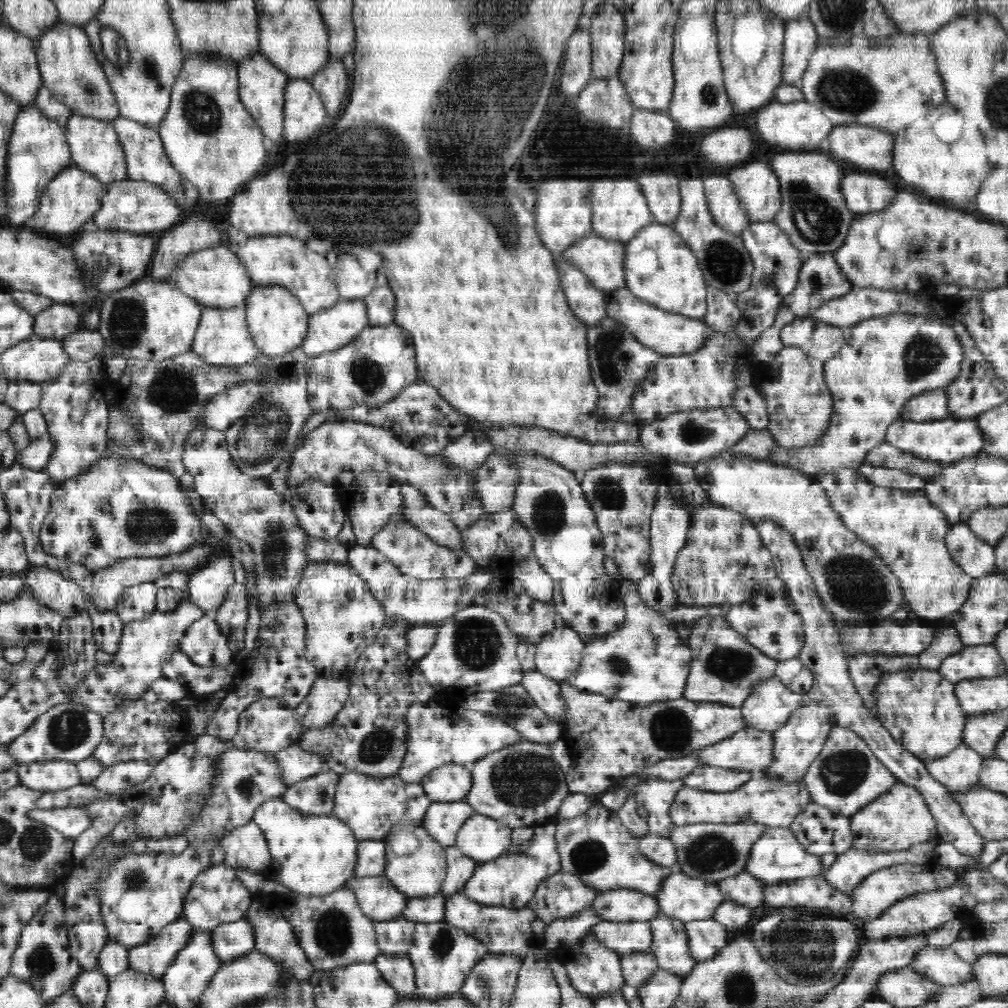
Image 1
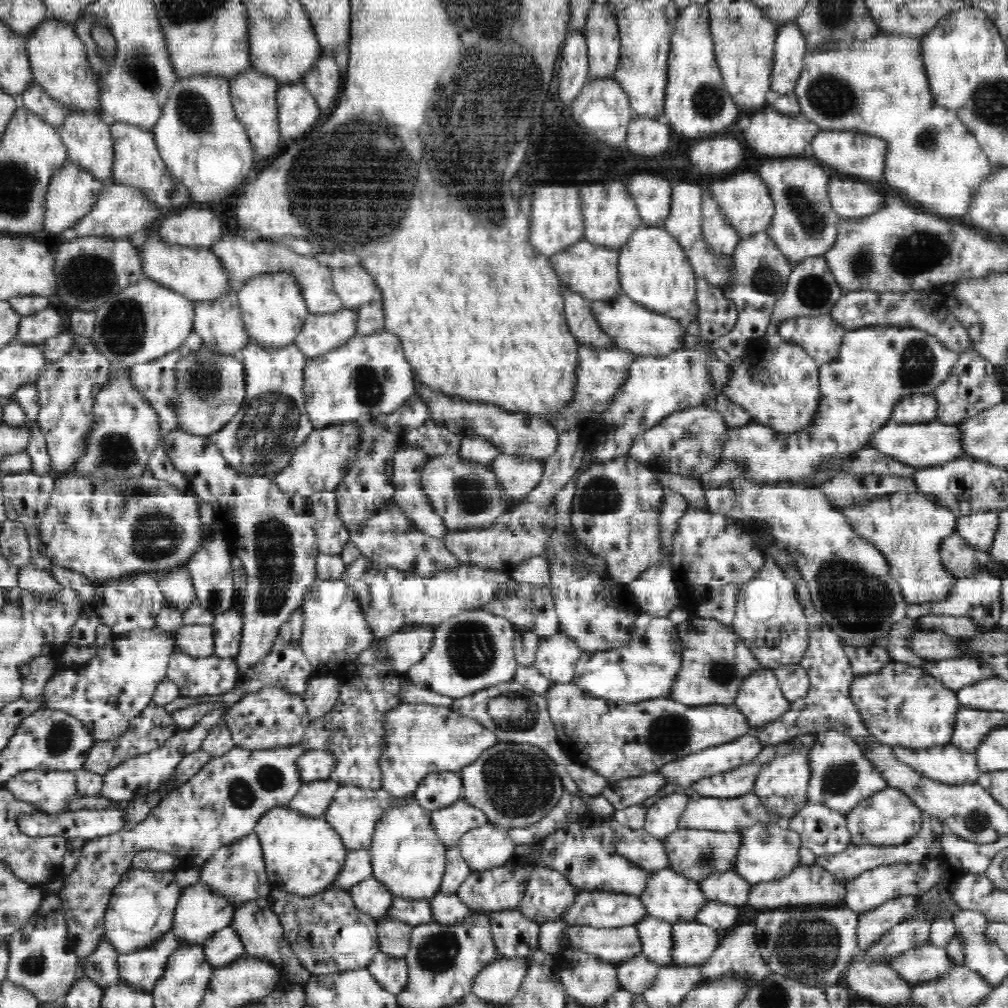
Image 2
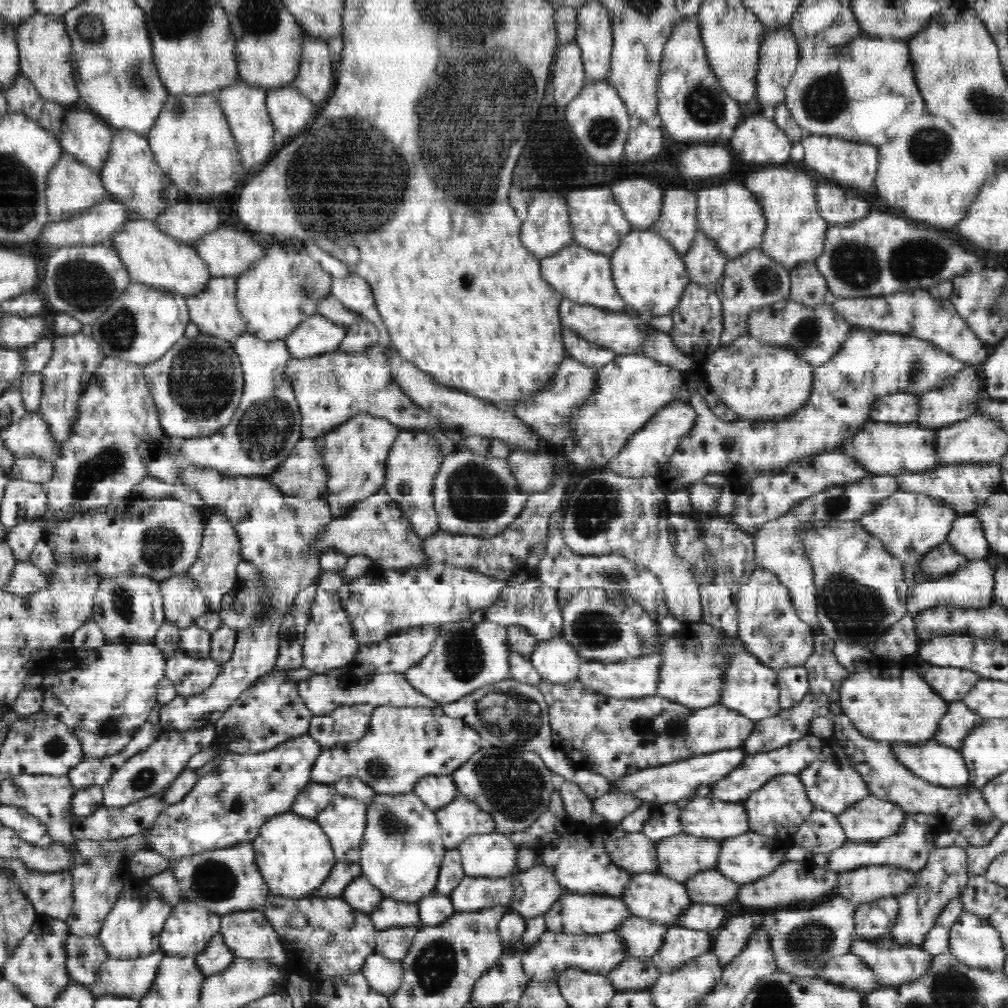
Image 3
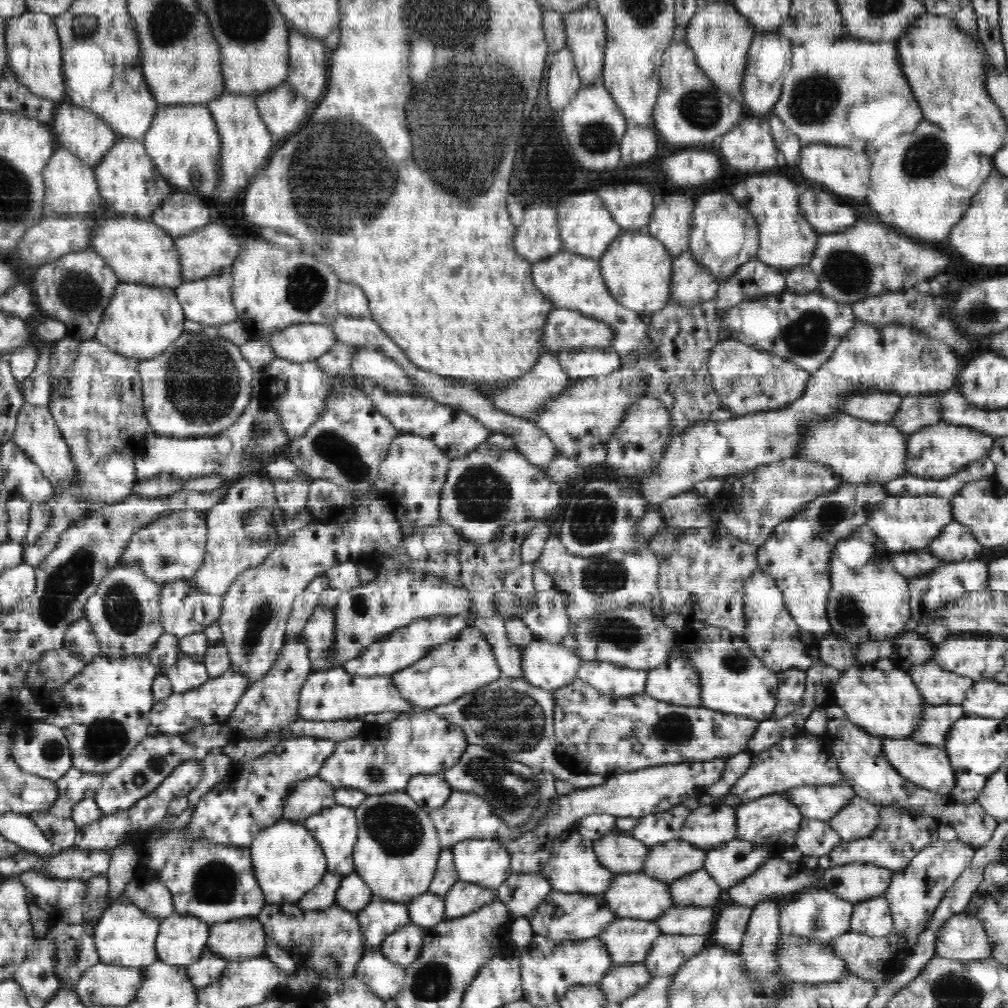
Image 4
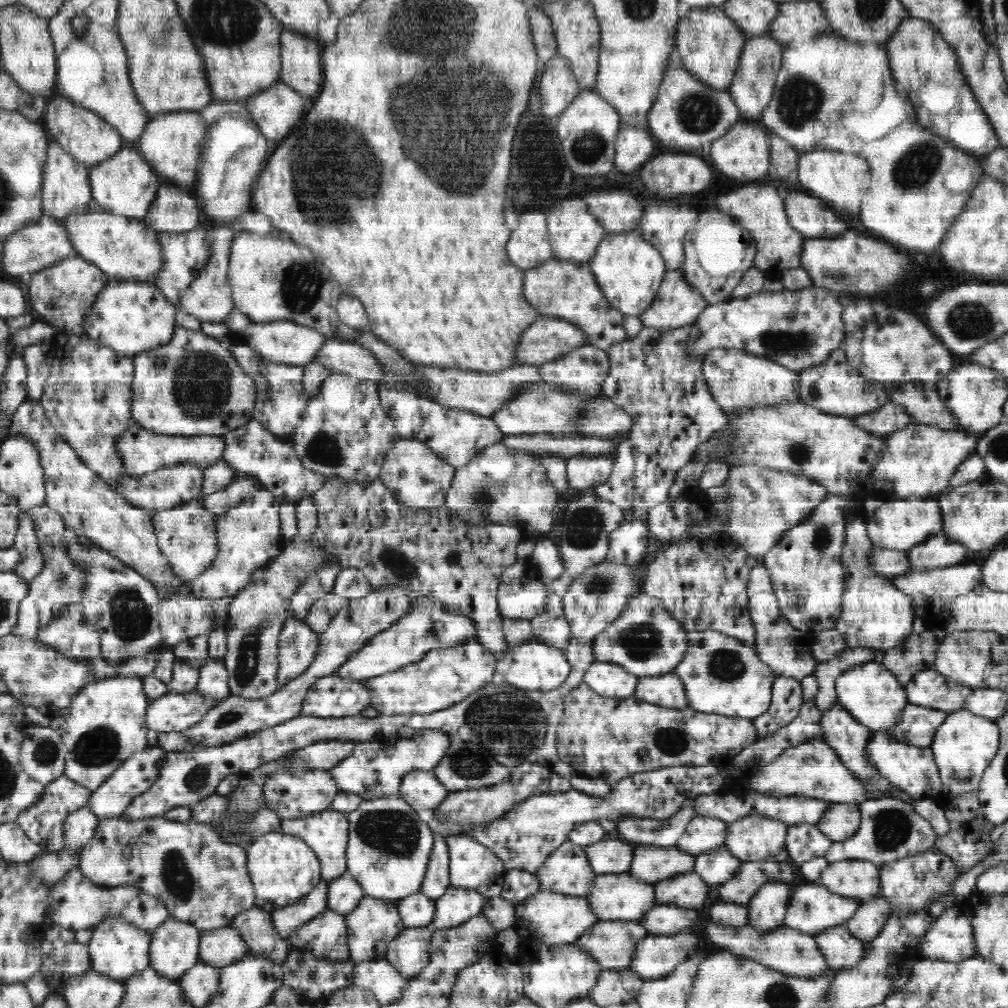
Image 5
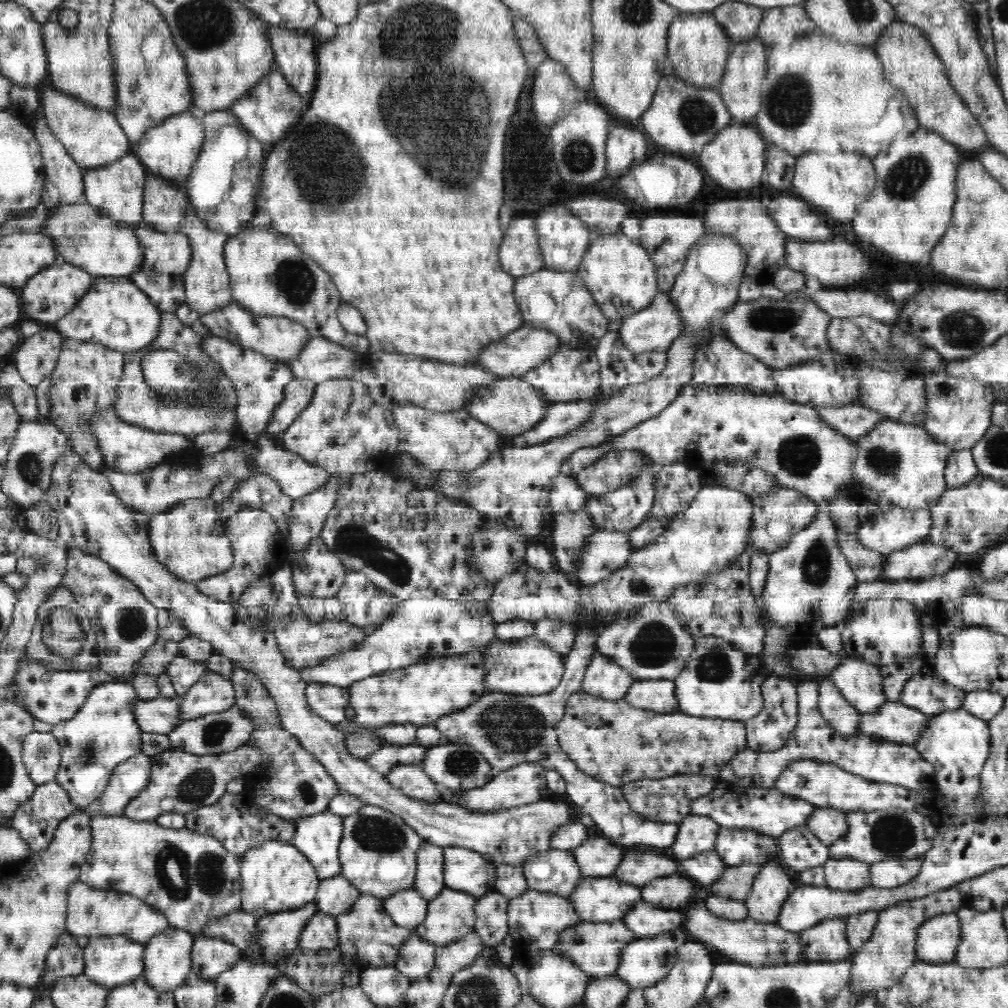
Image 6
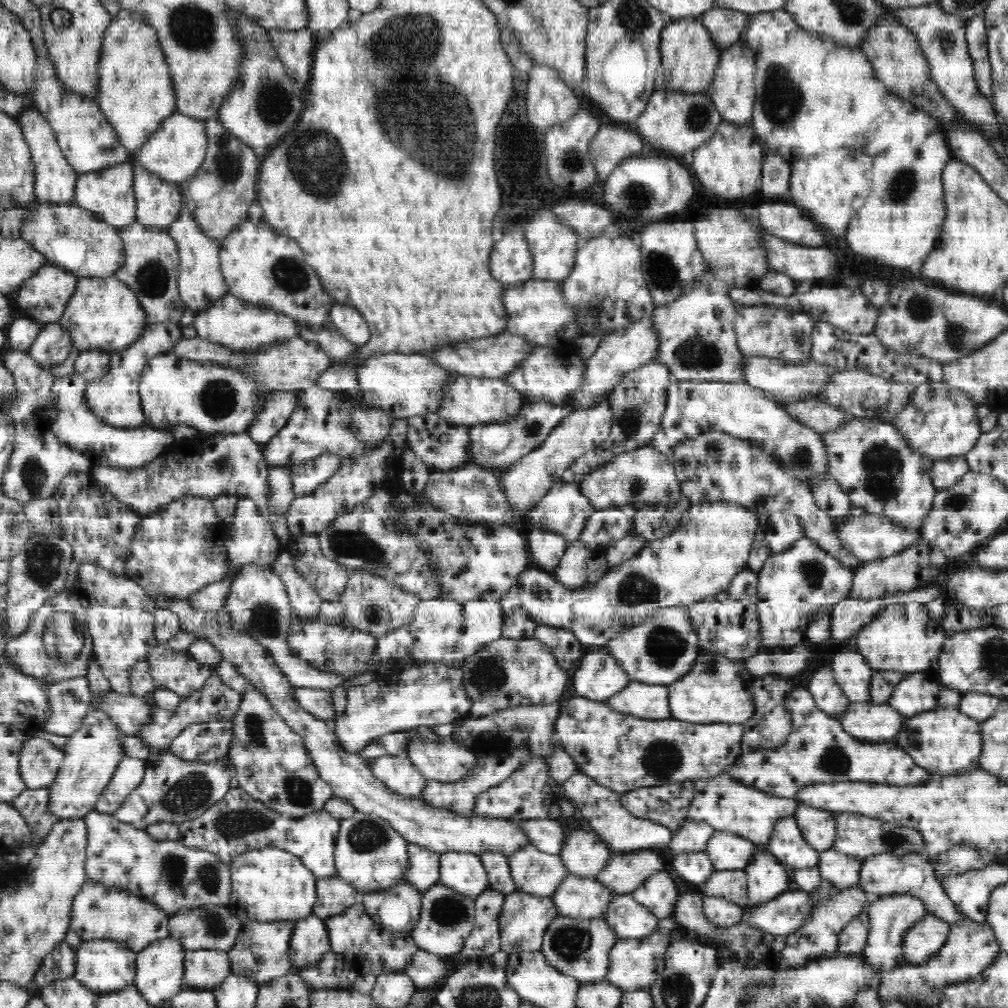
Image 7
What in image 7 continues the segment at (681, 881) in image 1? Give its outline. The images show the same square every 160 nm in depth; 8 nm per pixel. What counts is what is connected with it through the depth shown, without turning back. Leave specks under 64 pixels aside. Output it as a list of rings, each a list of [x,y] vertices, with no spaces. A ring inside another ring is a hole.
[[[566,875],[566,880],[550,897],[559,917],[582,920],[603,919],[616,893],[608,891],[594,878]]]

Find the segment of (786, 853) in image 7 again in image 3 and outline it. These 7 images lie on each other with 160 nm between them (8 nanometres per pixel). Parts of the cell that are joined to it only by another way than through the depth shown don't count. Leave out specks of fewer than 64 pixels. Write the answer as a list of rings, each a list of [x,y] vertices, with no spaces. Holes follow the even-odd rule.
[[[813,810],[790,837],[790,842],[807,848],[811,855],[832,852],[848,840],[836,814],[826,810]]]

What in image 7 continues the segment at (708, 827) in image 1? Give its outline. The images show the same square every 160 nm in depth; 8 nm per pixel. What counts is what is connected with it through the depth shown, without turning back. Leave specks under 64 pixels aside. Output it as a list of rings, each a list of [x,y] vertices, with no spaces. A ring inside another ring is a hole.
[[[650,849],[613,853],[604,870],[596,875],[595,880],[616,895],[633,893],[652,874],[665,871],[665,865],[666,862]]]

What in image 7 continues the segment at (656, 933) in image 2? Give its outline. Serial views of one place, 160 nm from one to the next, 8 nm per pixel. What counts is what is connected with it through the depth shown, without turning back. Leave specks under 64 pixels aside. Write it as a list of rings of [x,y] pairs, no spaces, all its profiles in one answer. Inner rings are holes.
[[[558,917],[545,930],[541,951],[546,960],[562,974],[574,977],[581,984],[604,980],[609,969],[609,957],[618,935],[603,919],[582,920]]]

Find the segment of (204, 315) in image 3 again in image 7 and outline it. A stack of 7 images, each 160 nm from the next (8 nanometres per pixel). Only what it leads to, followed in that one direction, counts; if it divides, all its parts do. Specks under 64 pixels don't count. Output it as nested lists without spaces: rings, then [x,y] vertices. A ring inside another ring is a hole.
[[[183,207],[178,218],[167,226],[166,230],[177,244],[180,259],[178,290],[181,302],[187,310],[192,312],[206,311],[214,301],[229,292],[219,259],[222,239],[208,238],[195,218],[192,218],[192,213],[187,207]]]

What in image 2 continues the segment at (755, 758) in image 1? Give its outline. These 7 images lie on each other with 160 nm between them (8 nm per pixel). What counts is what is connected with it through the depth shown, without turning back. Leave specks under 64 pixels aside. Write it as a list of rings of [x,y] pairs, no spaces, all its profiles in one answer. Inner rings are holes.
[[[751,727],[748,734],[732,740],[732,742],[726,742],[722,745],[712,746],[704,750],[695,752],[694,754],[688,754],[688,756],[676,760],[674,762],[661,766],[658,770],[663,774],[665,782],[667,784],[674,784],[674,786],[682,786],[682,788],[691,788],[692,784],[696,784],[700,778],[708,778],[708,776],[714,776],[714,774],[720,774],[728,772],[753,761],[764,748],[763,744],[756,738],[757,729]]]

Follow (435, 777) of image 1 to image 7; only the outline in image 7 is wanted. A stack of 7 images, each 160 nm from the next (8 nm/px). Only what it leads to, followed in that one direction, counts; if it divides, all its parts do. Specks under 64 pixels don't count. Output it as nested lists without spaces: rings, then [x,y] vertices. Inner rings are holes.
[[[405,753],[398,756],[382,755],[368,761],[372,776],[384,786],[402,796],[418,799],[427,783],[427,777],[412,764]]]

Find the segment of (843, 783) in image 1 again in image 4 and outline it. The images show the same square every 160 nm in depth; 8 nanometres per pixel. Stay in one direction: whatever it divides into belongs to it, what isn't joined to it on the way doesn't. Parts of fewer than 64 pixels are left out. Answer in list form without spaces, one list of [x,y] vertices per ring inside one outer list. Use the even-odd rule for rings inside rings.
[[[844,778],[844,784],[824,786],[804,784],[788,789],[787,801],[798,809],[804,819],[827,821],[857,795]]]

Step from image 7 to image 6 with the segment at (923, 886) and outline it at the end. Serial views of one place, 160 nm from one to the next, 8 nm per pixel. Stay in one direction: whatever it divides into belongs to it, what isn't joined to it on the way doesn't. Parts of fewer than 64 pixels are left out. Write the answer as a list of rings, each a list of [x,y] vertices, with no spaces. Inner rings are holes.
[[[923,857],[909,859],[884,859],[869,865],[872,887],[892,889],[908,885],[921,872]]]

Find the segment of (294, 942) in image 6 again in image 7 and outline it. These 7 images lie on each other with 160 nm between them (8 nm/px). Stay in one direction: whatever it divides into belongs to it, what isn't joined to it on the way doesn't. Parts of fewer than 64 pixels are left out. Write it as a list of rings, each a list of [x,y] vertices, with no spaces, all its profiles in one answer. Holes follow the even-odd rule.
[[[298,921],[244,922],[242,932],[236,938],[236,944],[227,953],[231,974],[251,978],[258,985],[262,985],[272,979],[292,973],[290,938],[292,938],[295,924],[298,924]]]

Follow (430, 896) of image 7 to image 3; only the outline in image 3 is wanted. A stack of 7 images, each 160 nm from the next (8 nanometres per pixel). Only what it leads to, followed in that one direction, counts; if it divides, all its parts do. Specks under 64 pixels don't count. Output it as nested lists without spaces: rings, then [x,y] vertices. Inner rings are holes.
[[[465,876],[449,894],[454,911],[468,913],[494,908],[494,906],[509,907],[514,893],[512,876],[505,878]]]

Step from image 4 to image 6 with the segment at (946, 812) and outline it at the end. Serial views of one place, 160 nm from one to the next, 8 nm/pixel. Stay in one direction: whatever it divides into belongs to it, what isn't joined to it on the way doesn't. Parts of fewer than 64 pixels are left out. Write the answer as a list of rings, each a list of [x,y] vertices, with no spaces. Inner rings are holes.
[[[829,679],[819,683],[818,704],[826,722],[837,734],[850,736],[859,732],[861,714],[844,698]]]

